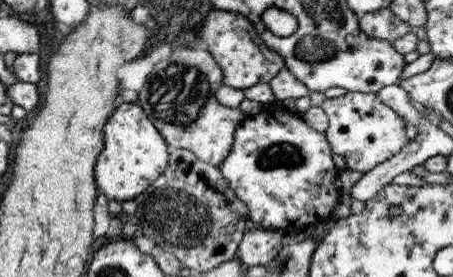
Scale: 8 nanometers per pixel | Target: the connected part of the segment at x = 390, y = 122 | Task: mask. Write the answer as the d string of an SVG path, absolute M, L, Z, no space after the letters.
M350 91L334 98L324 98L321 105L327 117L326 143L334 154L344 158L345 169L366 173L401 151L410 143L405 137L405 123L375 93Z

